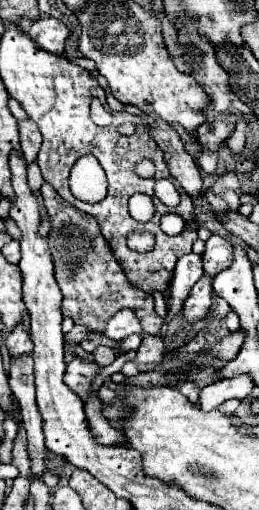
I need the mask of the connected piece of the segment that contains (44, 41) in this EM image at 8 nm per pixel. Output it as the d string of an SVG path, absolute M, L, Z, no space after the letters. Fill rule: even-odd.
M39 18L39 20L21 20L17 24L23 34L27 34L39 48L55 56L63 54L63 42L69 34L67 26L57 18Z

